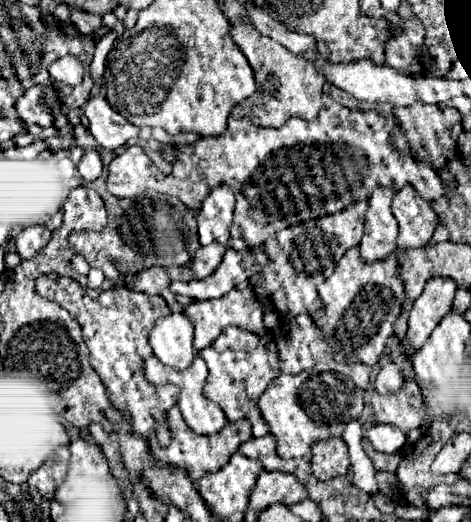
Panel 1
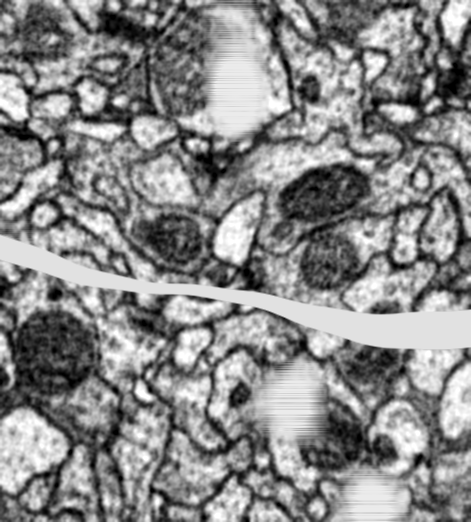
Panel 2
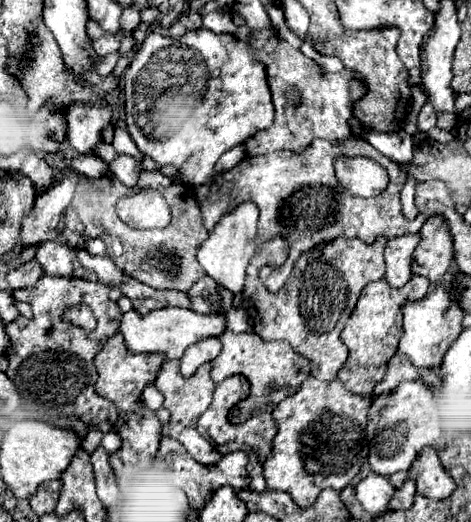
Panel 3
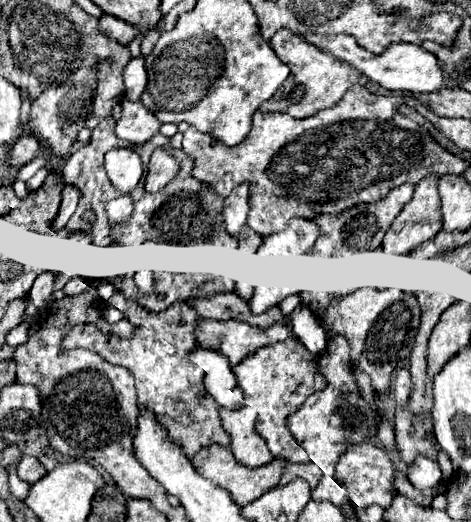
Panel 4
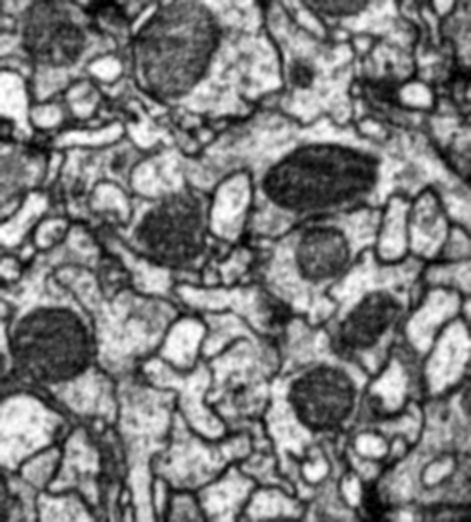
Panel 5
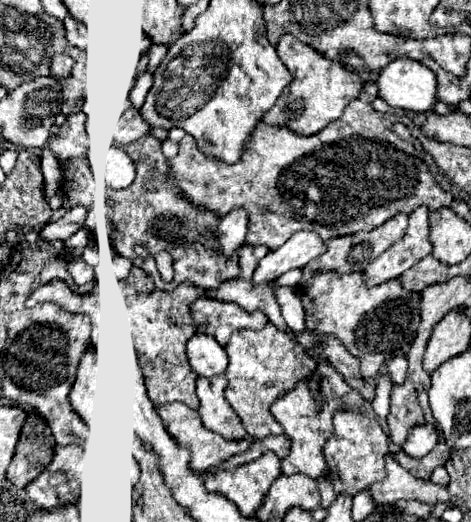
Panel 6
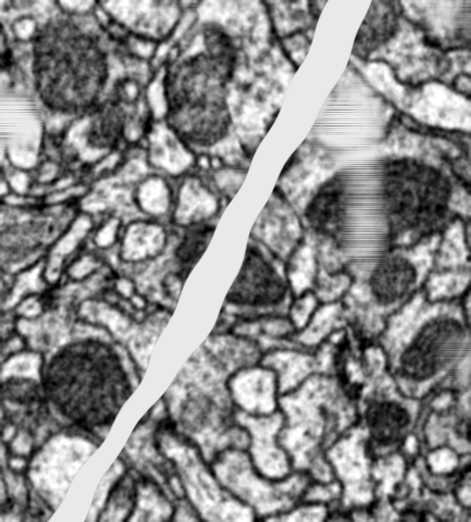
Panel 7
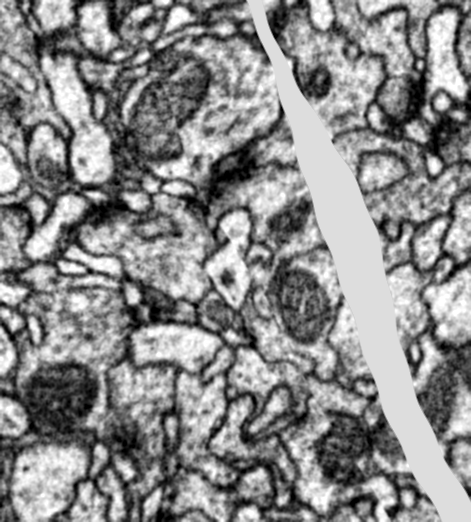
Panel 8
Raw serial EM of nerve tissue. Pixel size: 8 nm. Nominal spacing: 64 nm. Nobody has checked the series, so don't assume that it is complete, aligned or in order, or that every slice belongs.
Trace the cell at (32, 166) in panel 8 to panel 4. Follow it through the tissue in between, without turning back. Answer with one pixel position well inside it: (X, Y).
(25, 150)

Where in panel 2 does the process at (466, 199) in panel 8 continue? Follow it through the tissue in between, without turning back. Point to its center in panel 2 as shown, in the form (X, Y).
(441, 234)

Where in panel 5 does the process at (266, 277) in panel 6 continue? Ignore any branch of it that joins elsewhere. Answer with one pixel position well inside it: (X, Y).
(220, 299)

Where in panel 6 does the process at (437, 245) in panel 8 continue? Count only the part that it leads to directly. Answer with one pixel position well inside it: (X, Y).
(409, 252)

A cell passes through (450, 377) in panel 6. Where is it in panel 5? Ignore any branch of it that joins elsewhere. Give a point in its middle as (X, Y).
(445, 368)

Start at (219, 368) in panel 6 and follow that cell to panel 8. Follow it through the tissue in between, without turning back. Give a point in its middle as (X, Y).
(224, 360)

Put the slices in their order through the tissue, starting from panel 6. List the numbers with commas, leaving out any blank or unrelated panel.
6, 4, 7, 1, 5, 2, 3, 8

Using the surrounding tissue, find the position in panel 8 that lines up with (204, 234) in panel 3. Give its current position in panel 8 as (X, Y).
(215, 252)

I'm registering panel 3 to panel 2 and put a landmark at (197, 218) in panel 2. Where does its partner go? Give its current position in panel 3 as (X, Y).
(186, 239)

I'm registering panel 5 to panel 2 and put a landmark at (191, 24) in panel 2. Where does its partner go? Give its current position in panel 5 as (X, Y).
(173, 11)

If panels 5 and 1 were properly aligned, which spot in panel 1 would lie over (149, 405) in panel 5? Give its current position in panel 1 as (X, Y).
(149, 402)

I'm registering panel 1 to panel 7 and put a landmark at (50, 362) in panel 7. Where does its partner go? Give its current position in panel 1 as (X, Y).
(6, 343)

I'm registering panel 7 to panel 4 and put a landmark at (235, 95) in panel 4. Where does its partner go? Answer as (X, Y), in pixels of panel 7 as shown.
(249, 102)

